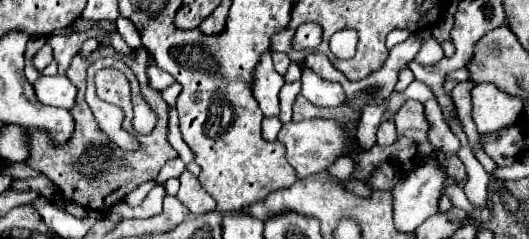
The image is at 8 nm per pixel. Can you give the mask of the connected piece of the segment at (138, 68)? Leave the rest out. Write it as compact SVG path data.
M113 47L111 49L97 49L87 59L81 59L77 55L75 61L71 63L71 69L67 69L67 77L79 89L77 105L75 105L75 109L71 109L71 115L75 117L75 125L77 125L75 127L75 141L71 141L71 145L67 145L67 149L55 149L55 147L51 147L51 139L47 137L47 133L39 133L37 129L29 129L31 155L27 159L27 165L41 171L45 177L49 177L61 189L65 199L75 201L81 207L91 209L91 211L107 211L109 207L117 205L135 187L139 187L145 181L151 181L171 157L173 159L177 157L177 151L169 145L169 141L165 141L165 135L167 135L167 103L163 101L161 93L157 93L157 129L153 129L149 135L137 135L137 139L141 143L141 147L137 151L129 153L129 151L119 149L97 127L97 121L91 115L89 105L85 103L85 77L87 77L87 67L99 57L121 59L125 65L129 65L129 69L135 74L139 85L141 85L141 91L151 91L151 87L147 85L147 75L145 75L149 61L151 61L151 55L147 53L147 49L137 49L135 57L121 55Z

